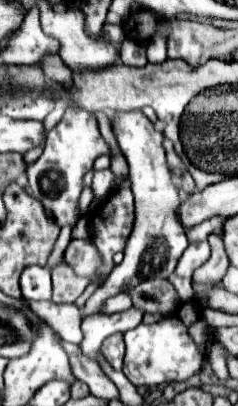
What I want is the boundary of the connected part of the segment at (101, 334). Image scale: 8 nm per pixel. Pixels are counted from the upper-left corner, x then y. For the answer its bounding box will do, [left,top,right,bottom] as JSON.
[80,308,144,360]

